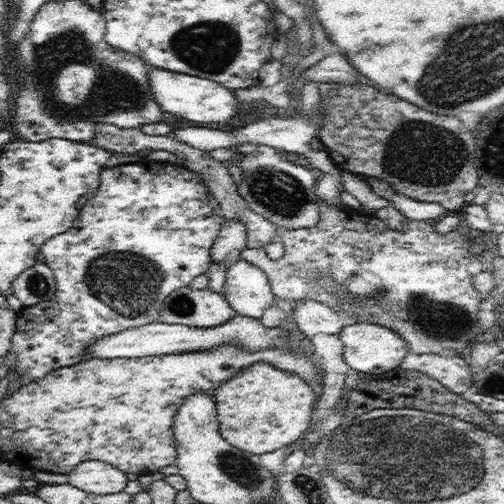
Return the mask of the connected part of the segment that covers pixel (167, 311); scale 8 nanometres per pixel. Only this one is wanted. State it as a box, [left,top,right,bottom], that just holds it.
[158,286,237,328]

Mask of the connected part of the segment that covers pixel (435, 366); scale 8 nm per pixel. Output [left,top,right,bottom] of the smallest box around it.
[398,351,473,396]

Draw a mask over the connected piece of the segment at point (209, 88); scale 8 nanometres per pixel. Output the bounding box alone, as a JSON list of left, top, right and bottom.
[148,67,241,122]

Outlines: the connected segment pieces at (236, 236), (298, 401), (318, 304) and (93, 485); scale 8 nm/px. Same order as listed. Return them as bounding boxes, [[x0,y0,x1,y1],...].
[[211,220,247,266],[216,362,316,454],[292,298,344,340],[68,460,127,494]]

